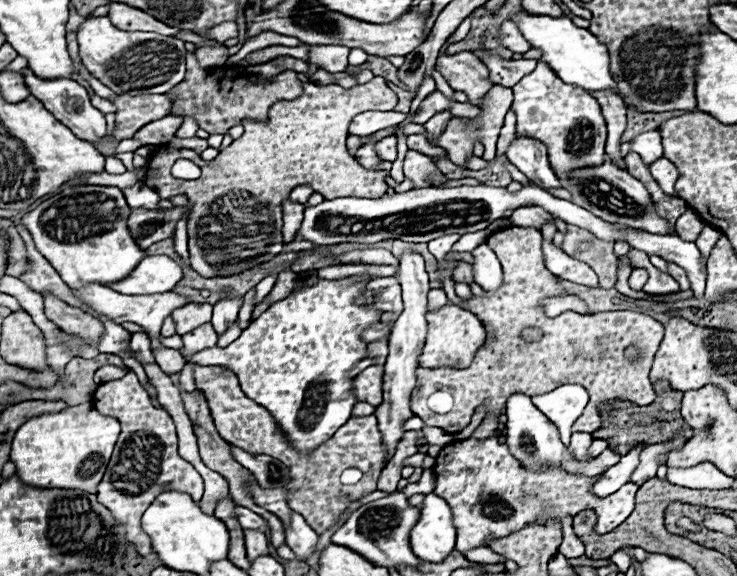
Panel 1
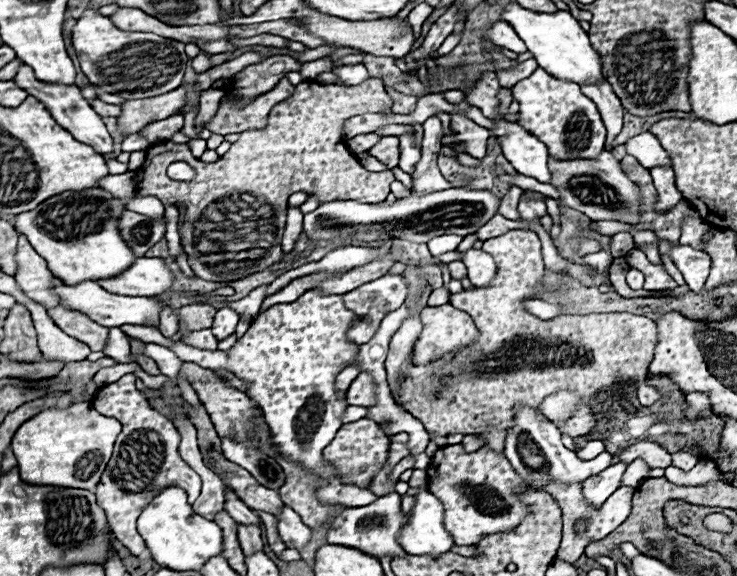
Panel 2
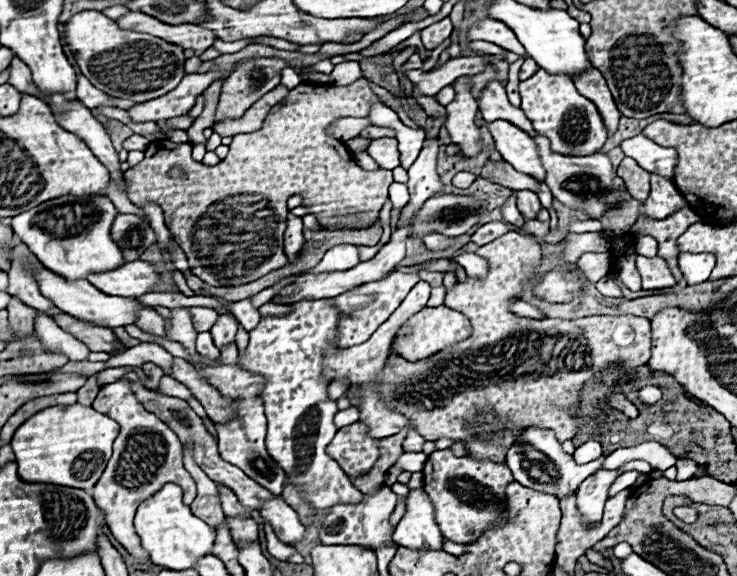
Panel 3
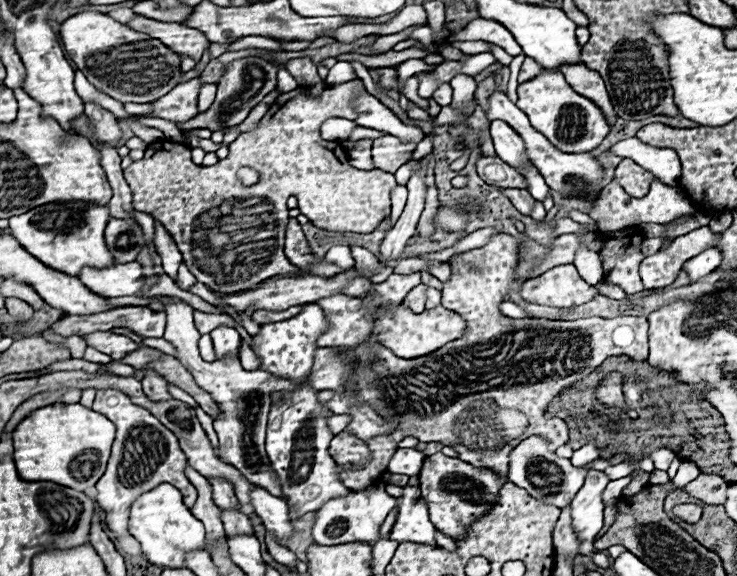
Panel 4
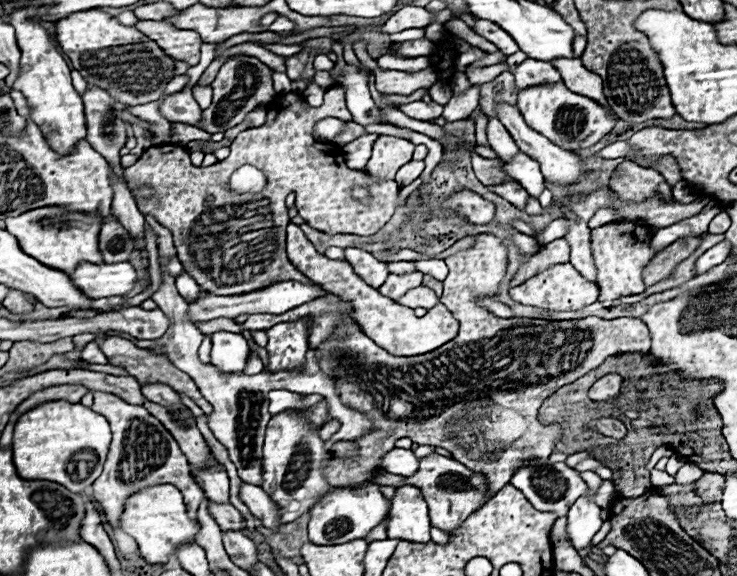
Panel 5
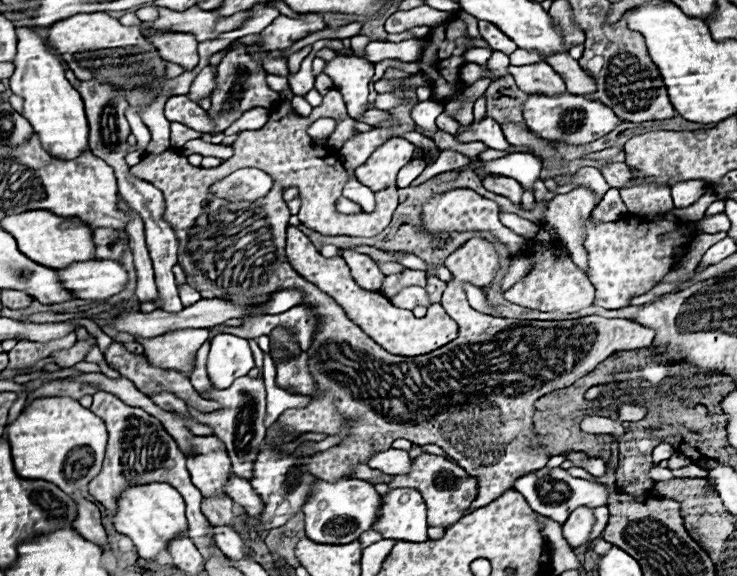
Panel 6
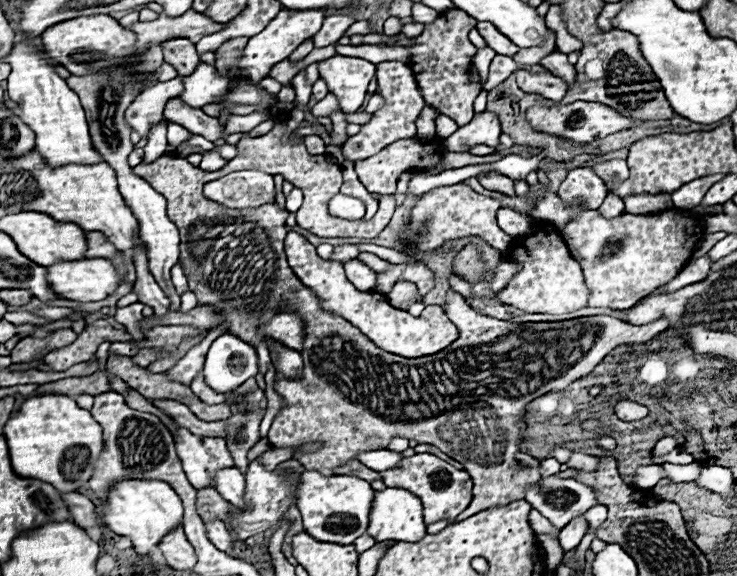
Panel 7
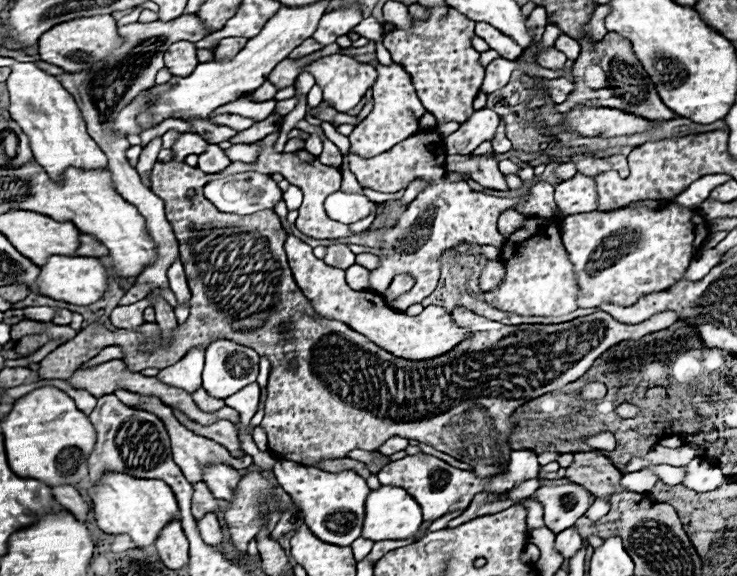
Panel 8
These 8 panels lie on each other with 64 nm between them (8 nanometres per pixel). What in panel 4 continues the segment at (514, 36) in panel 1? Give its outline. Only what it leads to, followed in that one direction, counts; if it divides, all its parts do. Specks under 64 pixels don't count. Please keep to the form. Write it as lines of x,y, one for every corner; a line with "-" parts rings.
476,18
472,20
462,32
453,33
442,42
437,51
440,53
441,49
450,45
455,41
477,41
484,40
490,44
496,44
500,48
504,48
508,54
518,56
522,52
522,48
518,46
518,42
514,42
514,36
498,22
494,20
484,20
484,18

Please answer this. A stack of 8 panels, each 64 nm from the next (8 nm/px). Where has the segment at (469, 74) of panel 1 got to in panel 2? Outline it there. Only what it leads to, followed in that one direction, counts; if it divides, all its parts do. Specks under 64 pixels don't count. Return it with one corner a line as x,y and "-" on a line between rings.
486,72
482,74
480,82
474,88
466,90
468,102
472,106
478,106
486,118
494,118
498,114
498,104
500,104
498,90
500,90
500,84
498,84
496,74

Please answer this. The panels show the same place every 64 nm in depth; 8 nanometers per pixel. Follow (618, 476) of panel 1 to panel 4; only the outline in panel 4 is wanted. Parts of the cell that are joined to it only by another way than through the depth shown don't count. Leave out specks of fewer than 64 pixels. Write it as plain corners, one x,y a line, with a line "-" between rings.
590,470
586,474
586,482
582,490
576,494
576,498
570,504
570,516
574,532
580,540
580,554
592,556
594,554
594,536
602,528
602,490
608,484
608,476
600,470

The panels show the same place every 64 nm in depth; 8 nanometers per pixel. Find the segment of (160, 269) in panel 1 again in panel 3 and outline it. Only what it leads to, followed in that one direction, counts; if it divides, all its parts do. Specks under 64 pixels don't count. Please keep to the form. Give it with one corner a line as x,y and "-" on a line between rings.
134,260
122,264
118,270
110,270
104,274
88,274
86,280
108,296
136,298
152,292
160,282
160,274
154,272
152,264

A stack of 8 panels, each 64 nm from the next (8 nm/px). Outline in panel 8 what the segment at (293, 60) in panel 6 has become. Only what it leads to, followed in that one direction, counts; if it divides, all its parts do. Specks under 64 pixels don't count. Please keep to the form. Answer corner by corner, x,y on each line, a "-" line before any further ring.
308,38
308,40
304,40
298,48
294,48
288,58
290,58
290,60
296,60
296,58
308,56
308,54
312,54
312,52
316,52
316,50
322,50
322,46
320,46
314,38

